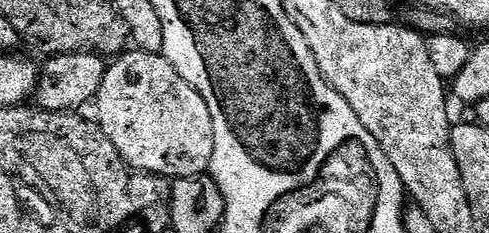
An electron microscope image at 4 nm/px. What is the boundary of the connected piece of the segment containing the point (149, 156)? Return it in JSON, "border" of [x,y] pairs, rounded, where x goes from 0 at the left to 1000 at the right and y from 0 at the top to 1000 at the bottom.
{"border":[[[258,219],[241,236],[215,296],[215,326],[194,416],[198,446],[196,528],[207,536],[211,575],[227,592],[227,627],[280,738],[305,738],[311,755],[335,755],[348,777],[393,755],[417,755],[440,644],[440,541],[431,524],[431,472],[415,438],[415,403],[350,283],[337,236],[319,223]]]}

